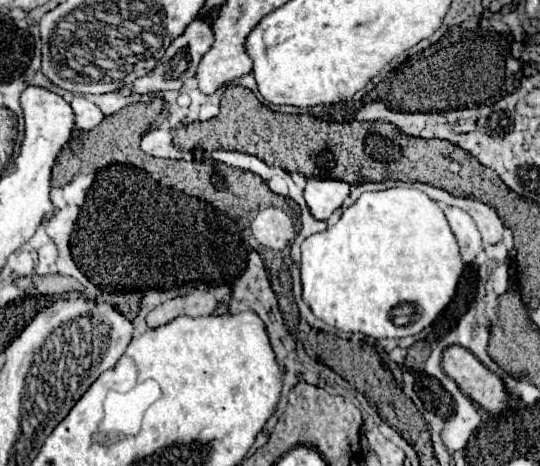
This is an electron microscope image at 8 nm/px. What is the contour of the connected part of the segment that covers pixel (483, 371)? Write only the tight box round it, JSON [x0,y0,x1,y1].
[442,345,510,415]

